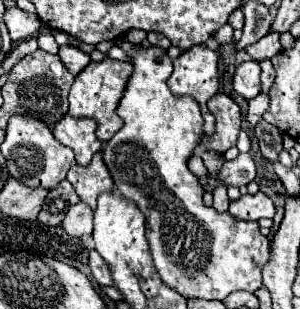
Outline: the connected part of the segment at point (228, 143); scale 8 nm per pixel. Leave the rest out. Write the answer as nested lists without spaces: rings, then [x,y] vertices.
[[[216,93],[208,101],[208,109],[216,117],[214,123],[214,133],[212,135],[202,135],[200,143],[204,151],[214,151],[214,153],[226,153],[230,147],[236,145],[238,133],[240,133],[240,107],[224,93]]]

